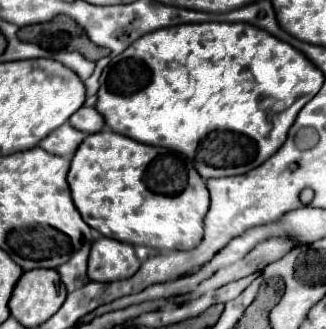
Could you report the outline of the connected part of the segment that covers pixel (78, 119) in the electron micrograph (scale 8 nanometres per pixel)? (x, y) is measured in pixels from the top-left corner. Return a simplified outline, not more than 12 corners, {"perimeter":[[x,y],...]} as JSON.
{"perimeter":[[79,108],[69,124],[85,134],[105,126],[95,108]]}

